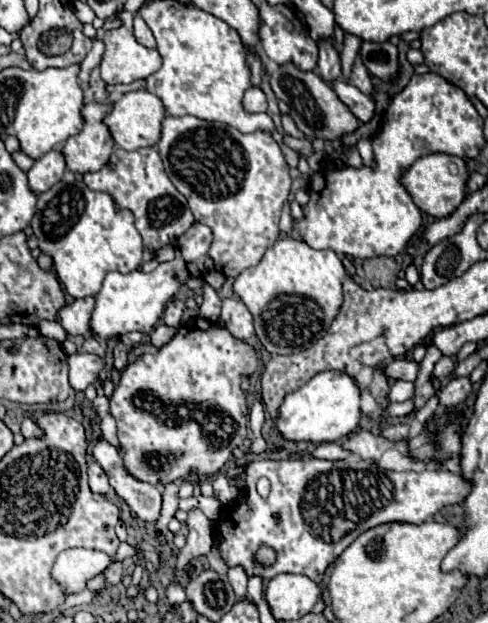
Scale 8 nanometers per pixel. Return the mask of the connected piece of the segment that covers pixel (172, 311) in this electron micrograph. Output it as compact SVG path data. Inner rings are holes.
M174 299L166 305L166 311L164 311L164 317L162 321L166 325L172 325L172 327L178 327L180 325L180 317L182 317L182 311L186 309L186 303L180 301L180 299Z

